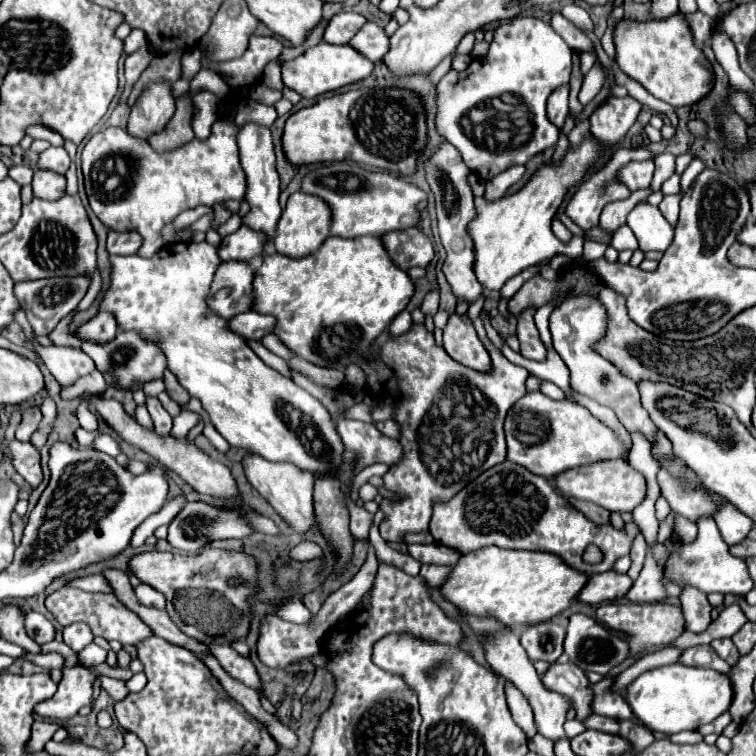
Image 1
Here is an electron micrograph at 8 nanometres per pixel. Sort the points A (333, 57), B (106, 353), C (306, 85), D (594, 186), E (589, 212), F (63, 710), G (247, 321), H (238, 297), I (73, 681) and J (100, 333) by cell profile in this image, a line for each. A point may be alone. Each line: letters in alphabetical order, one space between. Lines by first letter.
A C
B
D E
F I
G
H
J

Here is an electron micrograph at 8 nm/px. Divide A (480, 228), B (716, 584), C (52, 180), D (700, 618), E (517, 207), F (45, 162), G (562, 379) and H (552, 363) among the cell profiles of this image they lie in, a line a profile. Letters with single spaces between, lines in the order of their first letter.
A E
B
C
D
F
G H

